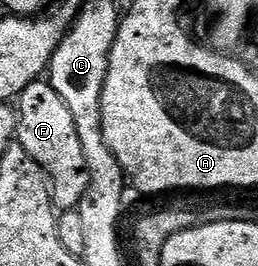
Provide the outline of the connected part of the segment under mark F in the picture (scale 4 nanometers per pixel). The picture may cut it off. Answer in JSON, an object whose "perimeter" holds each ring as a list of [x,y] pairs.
{"perimeter":[[[50,80],[31,81],[29,87],[25,87],[25,91],[17,98],[17,112],[19,114],[17,144],[42,167],[44,173],[53,177],[55,173],[56,179],[59,180],[53,185],[53,204],[56,210],[78,210],[81,199],[89,187],[91,176],[87,174],[84,166],[75,140],[75,128],[65,103],[61,103],[61,95],[53,91]]]}

